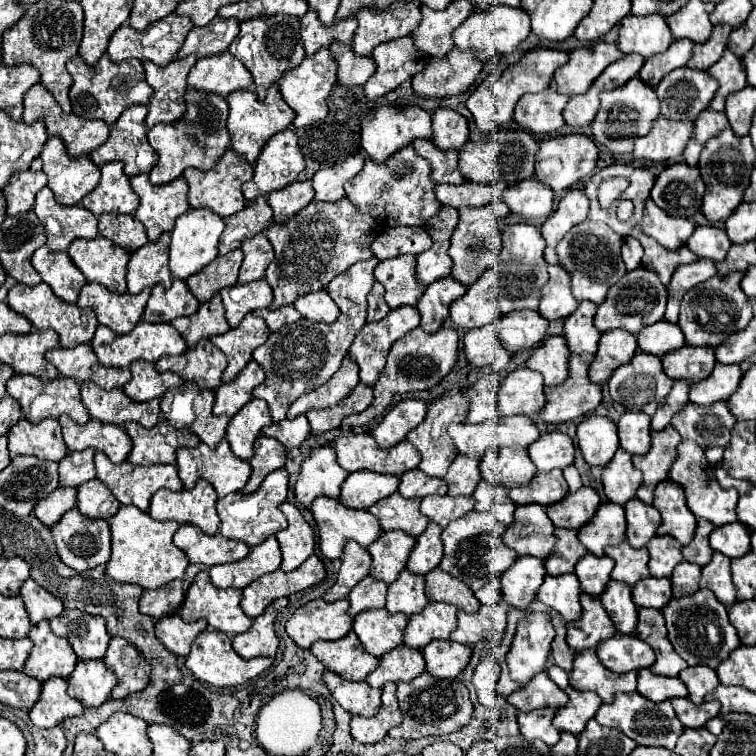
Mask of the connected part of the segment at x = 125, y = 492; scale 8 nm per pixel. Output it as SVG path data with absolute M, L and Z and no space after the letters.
M96 452L94 456L94 466L96 466L96 476L98 480L102 480L110 492L118 498L120 504L134 504L138 506L142 512L148 512L148 504L150 498L156 490L160 488L168 488L168 490L182 490L182 480L178 478L178 468L174 464L168 466L134 466L130 462L120 462L114 464L108 460L106 454Z

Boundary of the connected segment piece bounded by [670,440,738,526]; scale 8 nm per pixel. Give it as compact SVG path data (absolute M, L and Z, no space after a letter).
M682 442L678 446L678 458L670 470L670 480L674 480L676 484L680 484L684 488L686 494L686 502L690 512L696 518L704 518L708 522L712 522L714 526L722 526L728 522L738 520L736 516L736 502L738 502L738 492L736 490L724 490L720 488L720 484L714 478L714 468L712 464L708 464L706 456L704 456L704 448L700 448L694 442Z

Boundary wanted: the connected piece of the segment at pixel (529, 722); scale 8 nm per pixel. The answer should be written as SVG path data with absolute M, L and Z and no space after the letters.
M550 708L518 714L518 724L520 724L522 736L526 740L542 740L544 744L552 746L560 738L560 732L552 726L552 718L554 718L554 710L550 710Z

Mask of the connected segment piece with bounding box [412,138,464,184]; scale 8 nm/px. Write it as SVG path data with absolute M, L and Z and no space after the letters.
M432 140L412 142L416 152L432 164L432 180L436 184L462 184L464 176L458 170L458 150L438 150Z

